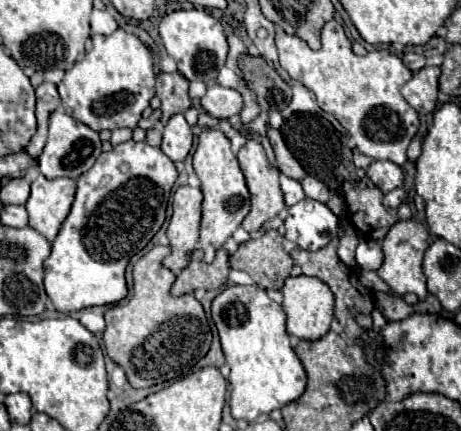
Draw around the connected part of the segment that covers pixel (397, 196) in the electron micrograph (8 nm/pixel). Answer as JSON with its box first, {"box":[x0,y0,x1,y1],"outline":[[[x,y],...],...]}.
{"box":[383,187,405,209],"outline":[[[399,187],[399,189],[393,189],[391,193],[387,193],[387,195],[383,197],[383,203],[385,203],[387,207],[397,209],[397,207],[403,203],[403,197],[405,197],[405,191],[403,191],[403,187]]]}

